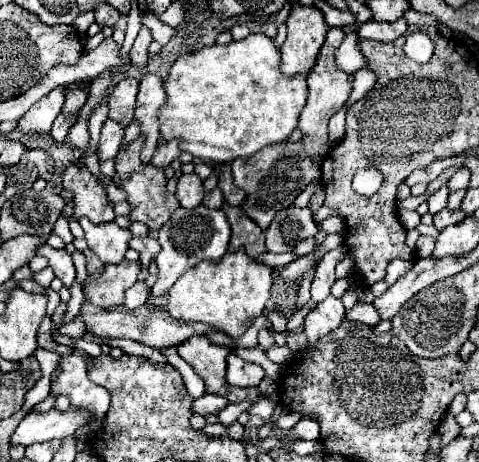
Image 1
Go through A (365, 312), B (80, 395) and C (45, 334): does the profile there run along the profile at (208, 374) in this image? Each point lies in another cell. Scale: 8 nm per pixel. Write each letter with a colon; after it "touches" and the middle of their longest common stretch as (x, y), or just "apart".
A: apart
B: apart
C: apart

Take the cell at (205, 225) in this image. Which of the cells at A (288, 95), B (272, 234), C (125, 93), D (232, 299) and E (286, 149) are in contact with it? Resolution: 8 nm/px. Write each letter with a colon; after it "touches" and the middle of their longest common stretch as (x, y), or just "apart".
A: apart
B: apart
C: apart
D: touches (193, 267)
E: apart

